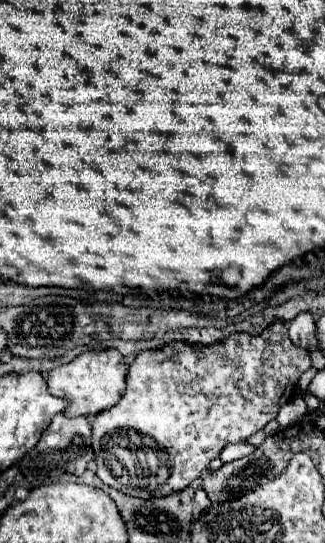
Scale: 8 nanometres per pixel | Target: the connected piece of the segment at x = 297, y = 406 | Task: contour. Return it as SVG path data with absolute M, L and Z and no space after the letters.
M296 395L290 403L286 403L286 405L280 409L276 421L278 421L282 427L288 427L288 425L294 425L296 421L300 421L306 413L308 413L308 407L306 407L304 399L302 399L300 395Z

